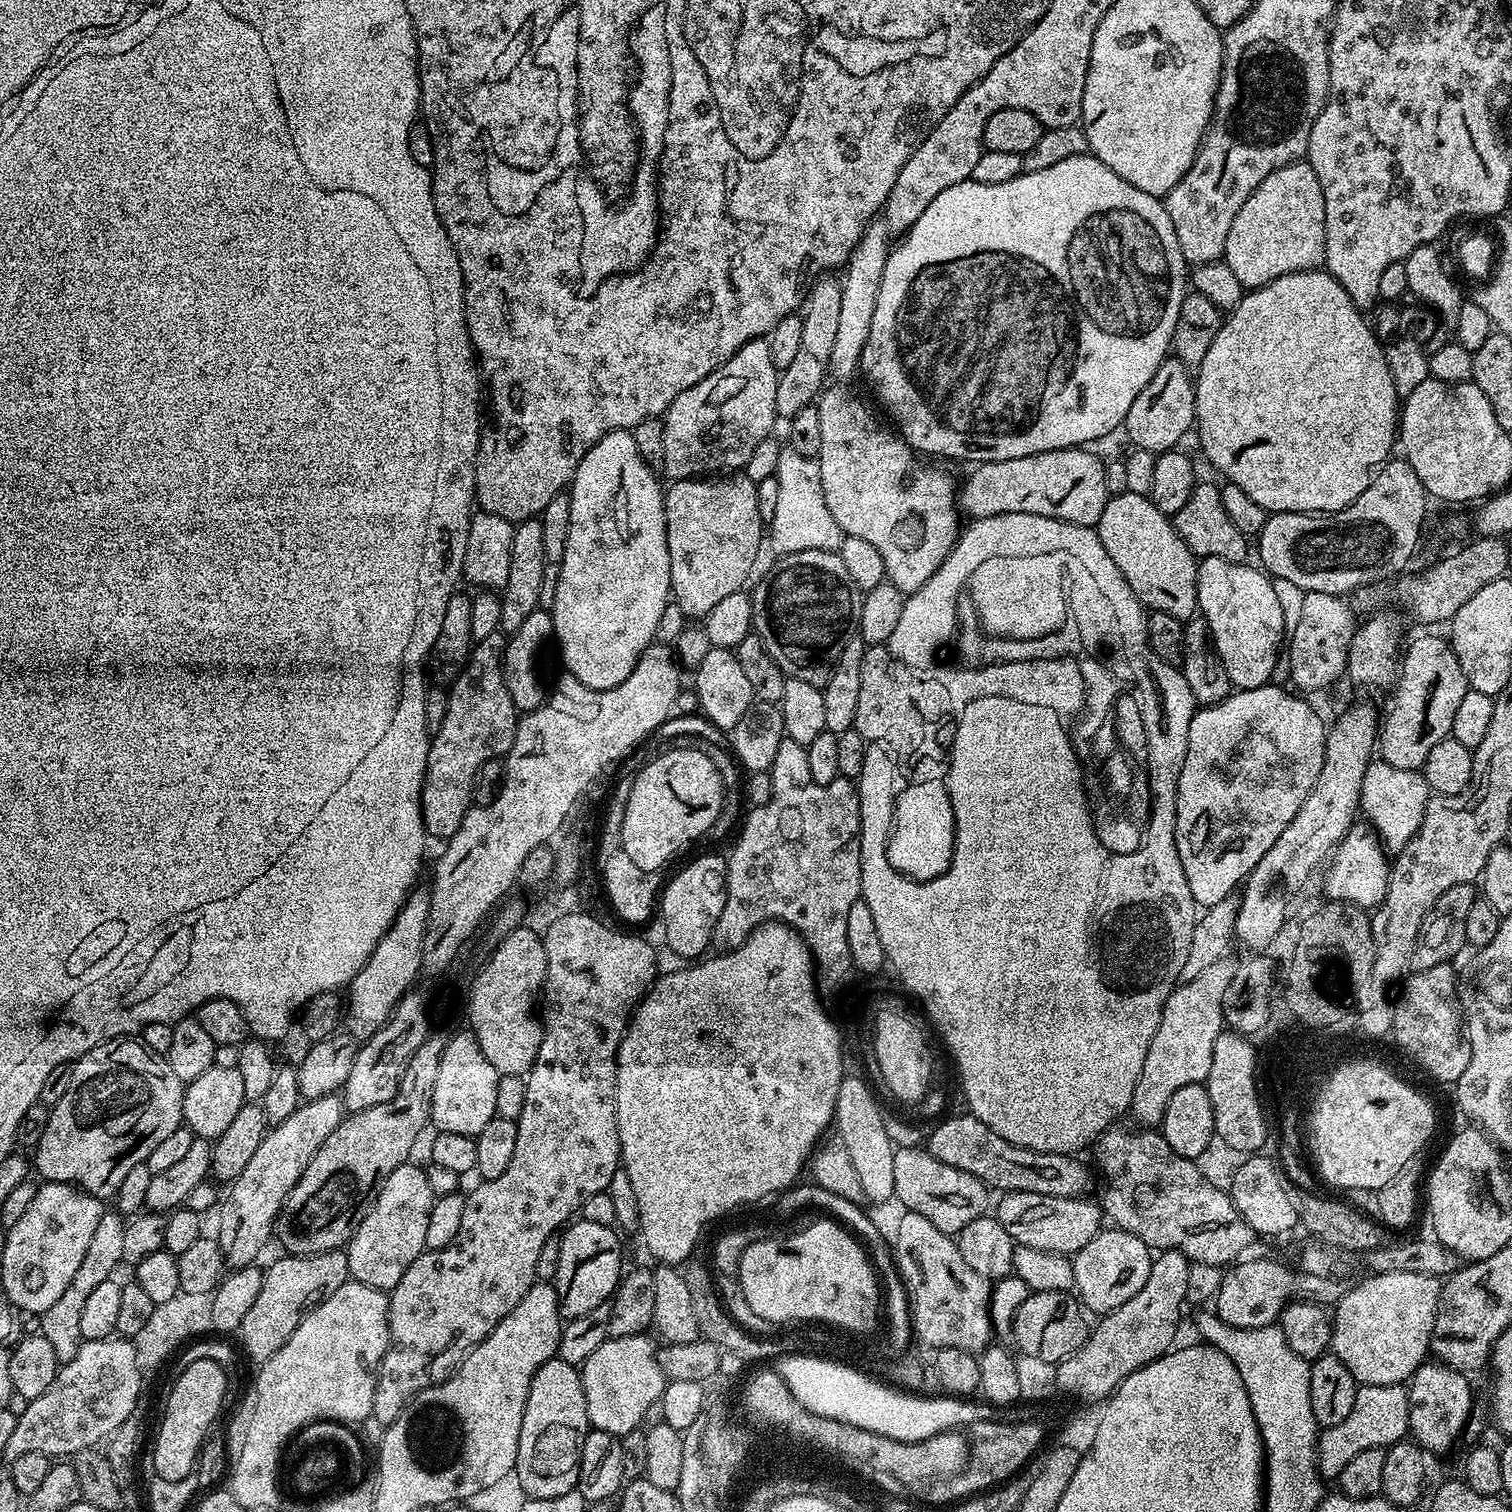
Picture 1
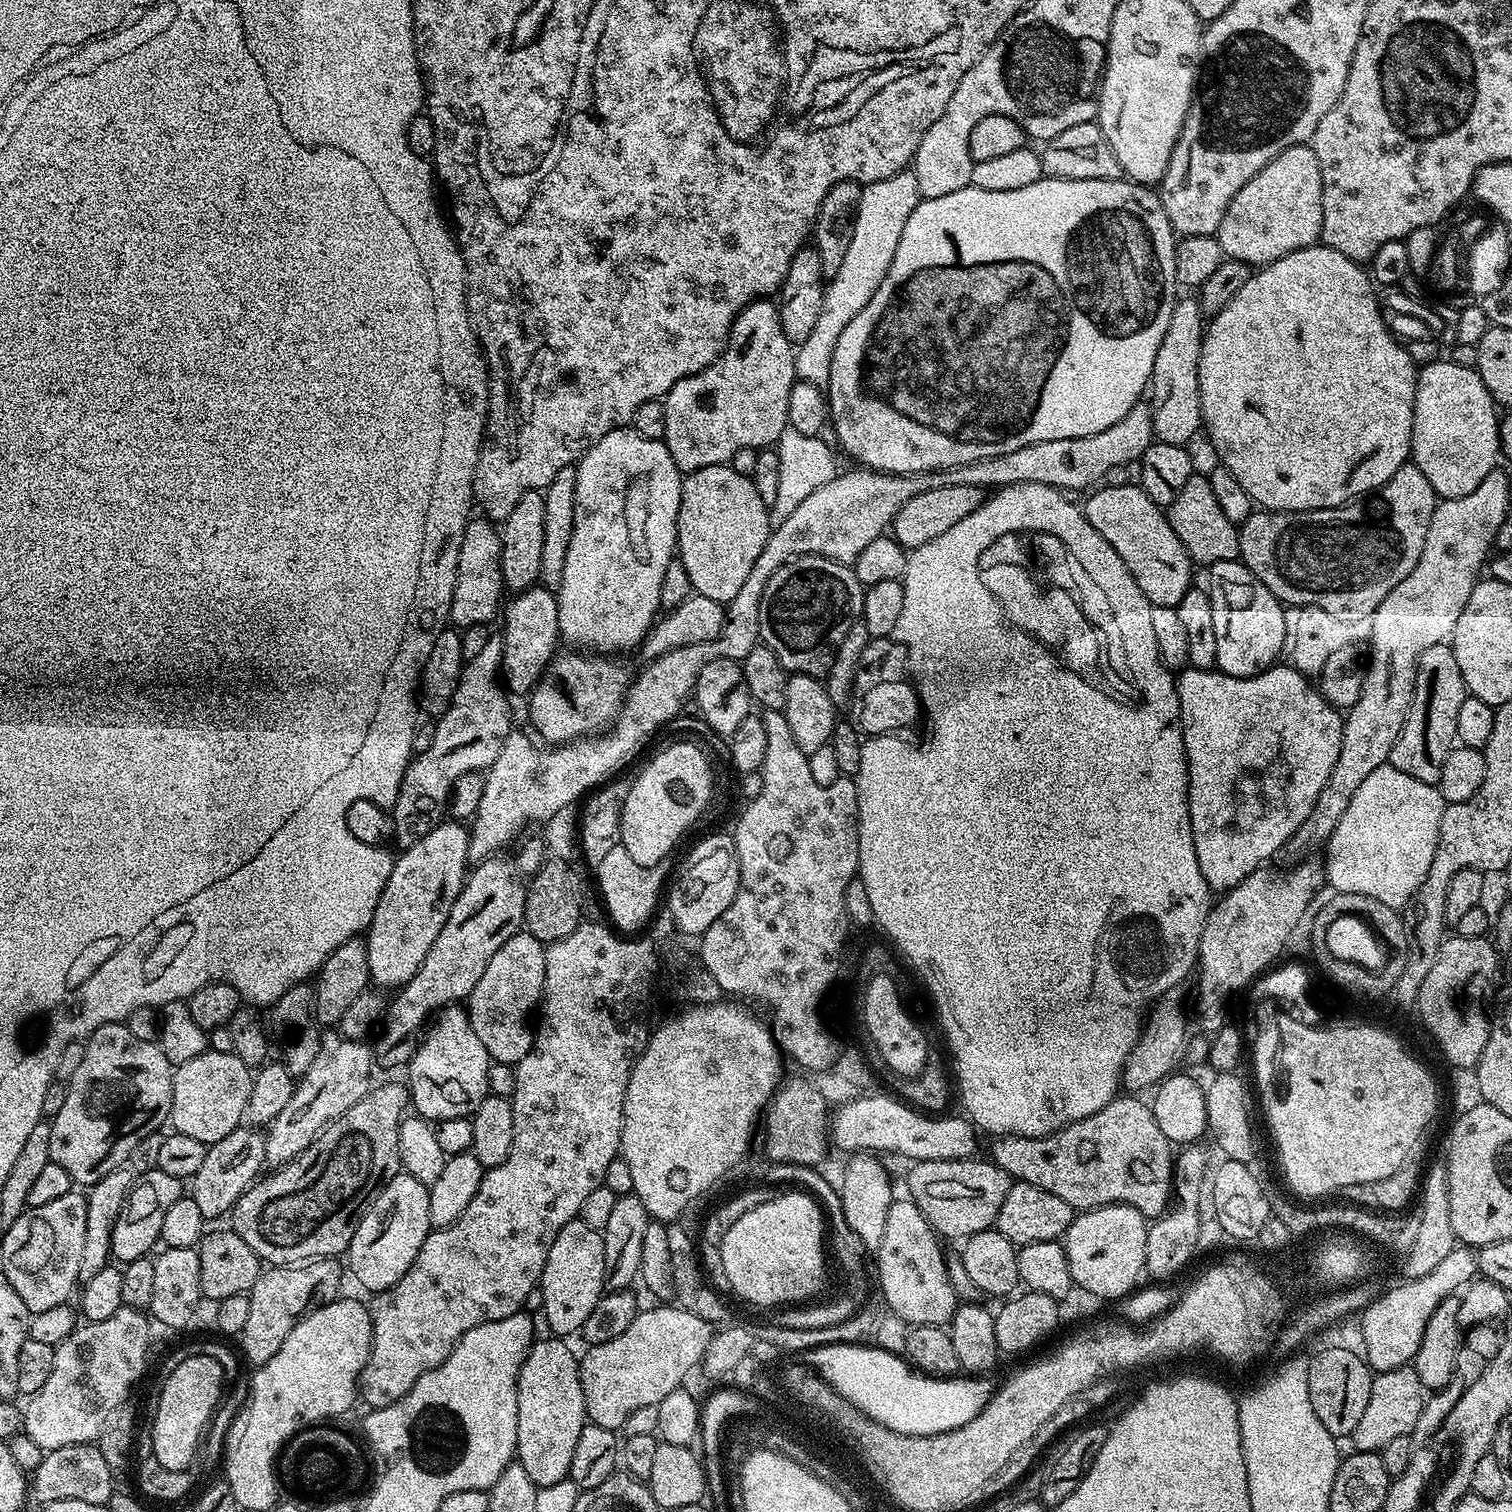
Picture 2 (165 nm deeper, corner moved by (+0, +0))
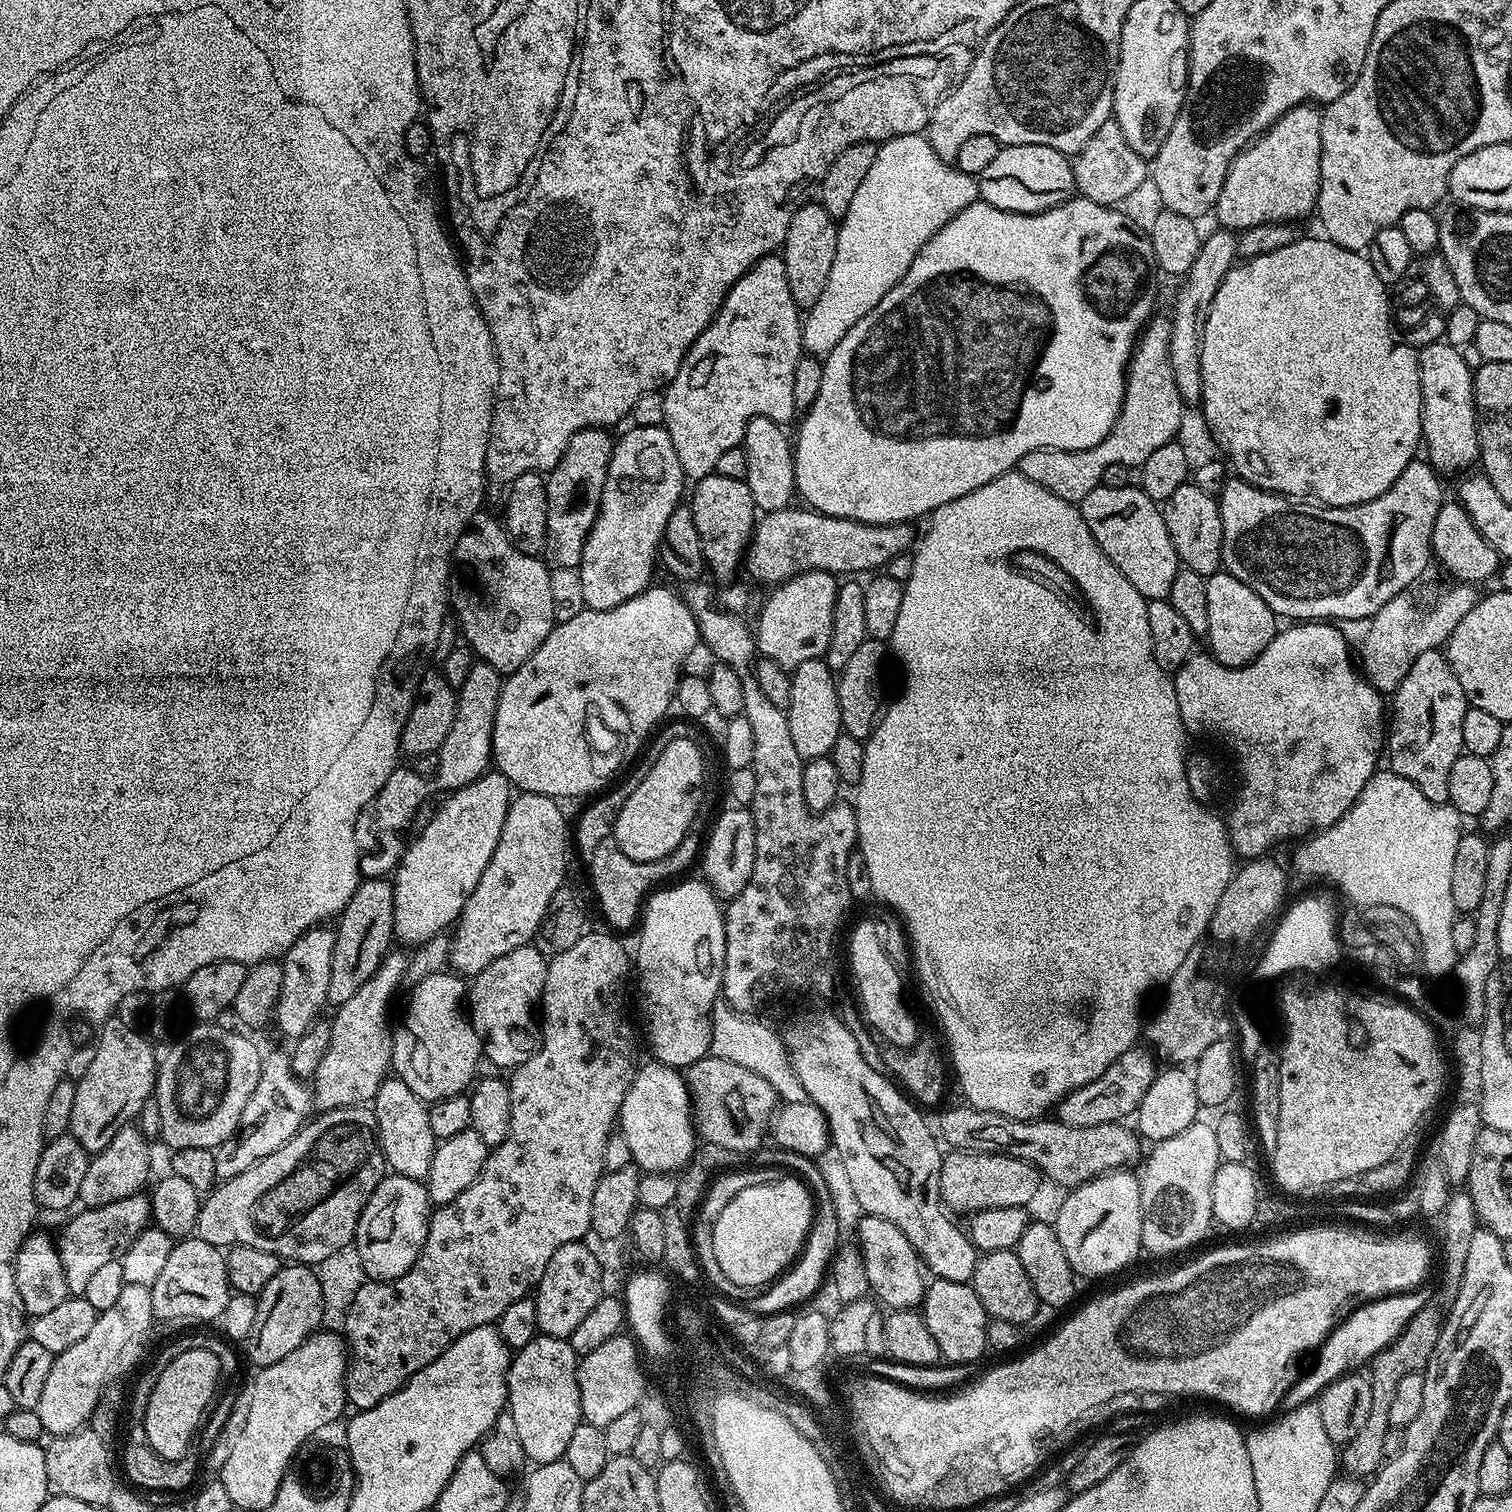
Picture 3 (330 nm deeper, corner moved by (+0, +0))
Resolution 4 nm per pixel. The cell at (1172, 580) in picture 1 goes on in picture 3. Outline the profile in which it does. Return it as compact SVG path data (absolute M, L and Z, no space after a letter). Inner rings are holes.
M1099 487L1090 490L1078 507L1086 526L1090 526L1090 534L1094 534L1106 558L1122 570L1126 582L1130 582L1130 586L1134 586L1147 601L1168 599L1174 574L1182 565L1174 550L1174 542L1170 542L1170 534L1166 534L1161 505L1139 488Z

